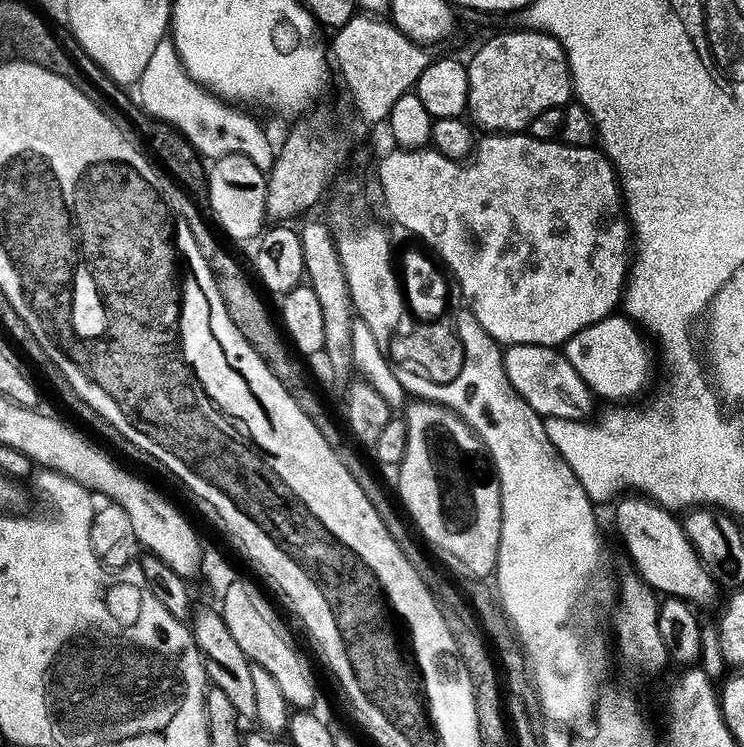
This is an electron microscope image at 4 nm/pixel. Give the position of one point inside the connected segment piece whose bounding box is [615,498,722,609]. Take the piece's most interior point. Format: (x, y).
(665, 558)

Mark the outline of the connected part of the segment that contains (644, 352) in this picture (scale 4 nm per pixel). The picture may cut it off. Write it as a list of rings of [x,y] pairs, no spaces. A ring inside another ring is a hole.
[[[613,314],[602,322],[582,330],[582,334],[574,334],[574,338],[570,338],[570,342],[563,345],[562,351],[570,366],[578,370],[582,382],[586,382],[588,389],[599,399],[601,396],[604,400],[612,400],[608,402],[632,402],[635,401],[632,399],[647,386],[648,379],[652,376],[652,352],[644,339],[645,333],[630,319],[622,314]]]

